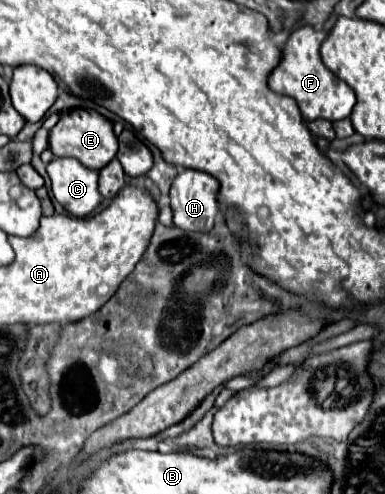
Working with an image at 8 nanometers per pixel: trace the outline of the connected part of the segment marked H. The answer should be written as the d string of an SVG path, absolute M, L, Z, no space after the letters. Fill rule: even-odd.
M181 169L171 185L173 223L183 231L209 233L219 213L219 181L205 171Z

